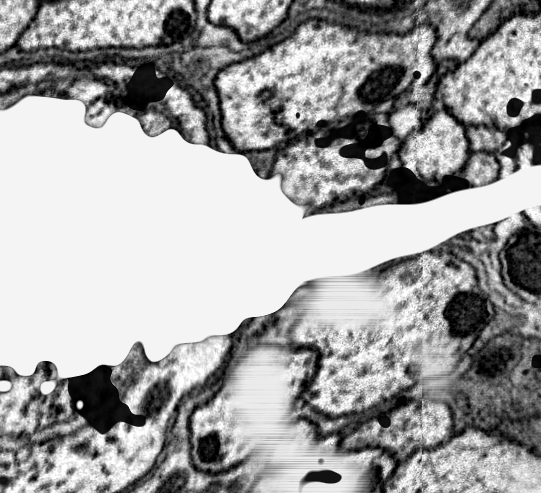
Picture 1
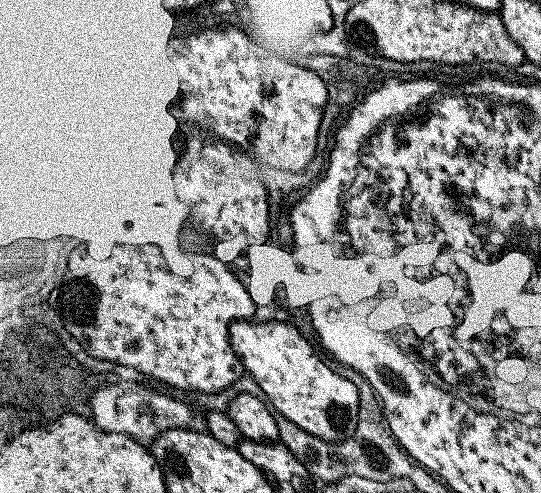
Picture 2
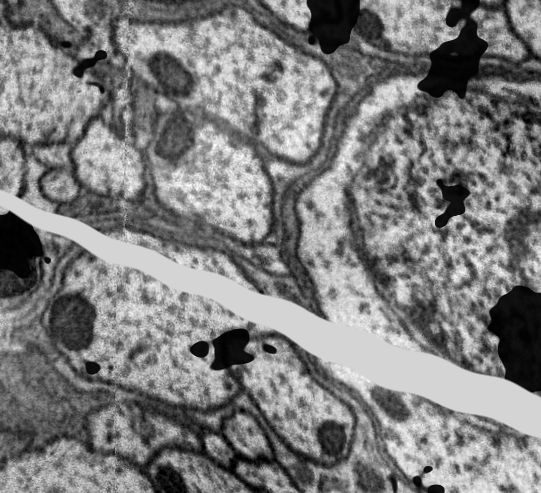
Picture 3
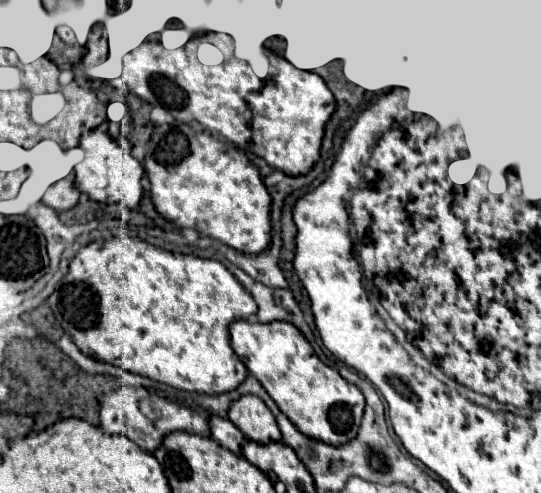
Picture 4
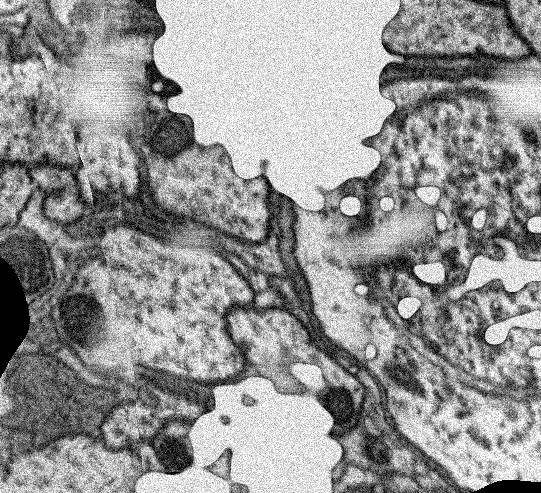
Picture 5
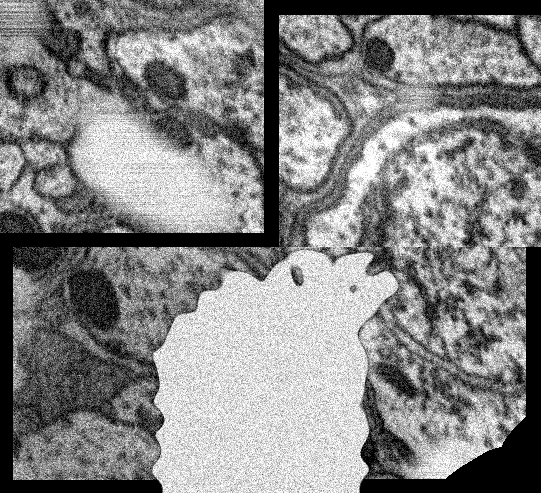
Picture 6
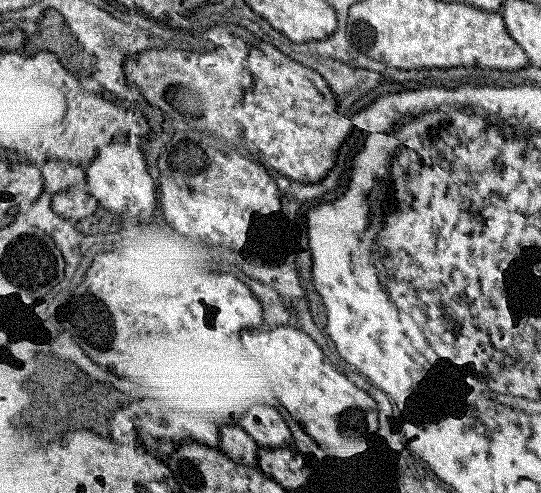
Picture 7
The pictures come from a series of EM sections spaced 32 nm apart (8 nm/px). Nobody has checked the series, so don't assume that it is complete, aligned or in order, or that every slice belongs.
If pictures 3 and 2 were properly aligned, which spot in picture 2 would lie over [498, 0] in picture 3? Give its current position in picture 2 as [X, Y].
[496, 5]

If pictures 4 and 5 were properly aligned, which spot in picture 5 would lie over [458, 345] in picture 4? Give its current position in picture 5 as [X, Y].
[455, 333]

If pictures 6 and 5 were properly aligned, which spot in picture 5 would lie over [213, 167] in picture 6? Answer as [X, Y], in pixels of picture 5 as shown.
[217, 169]

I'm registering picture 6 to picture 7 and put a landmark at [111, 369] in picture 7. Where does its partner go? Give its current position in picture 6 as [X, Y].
[114, 349]

